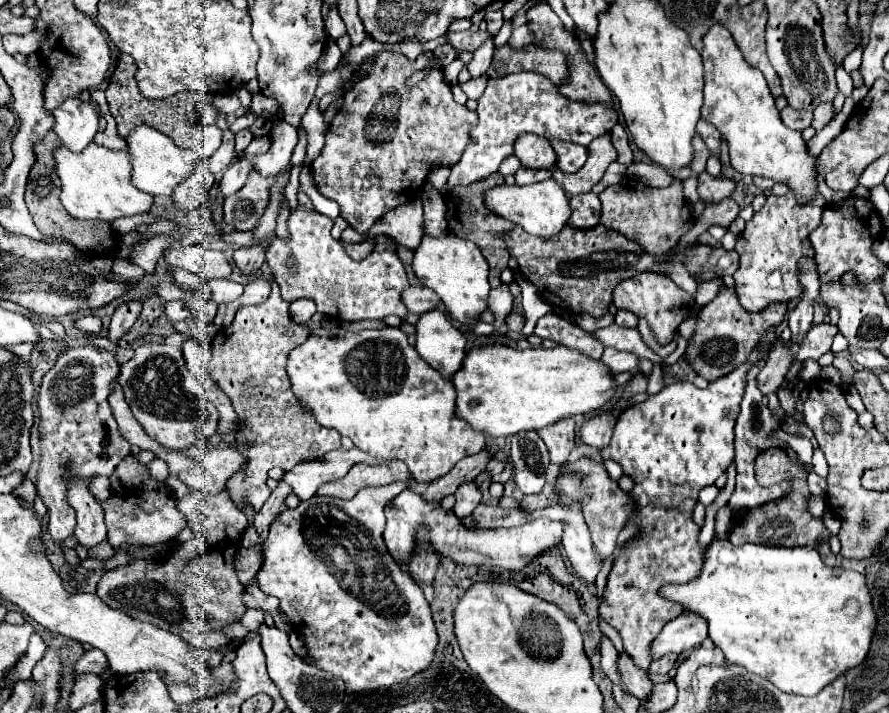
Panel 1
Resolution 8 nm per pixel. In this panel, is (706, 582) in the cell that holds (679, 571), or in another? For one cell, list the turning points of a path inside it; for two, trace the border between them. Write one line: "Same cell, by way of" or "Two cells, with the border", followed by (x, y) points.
Two cells, with the border (659, 590), (663, 585), (669, 583), (685, 584), (691, 582), (691, 579), (695, 579), (695, 577), (698, 577), (703, 568), (705, 552)

